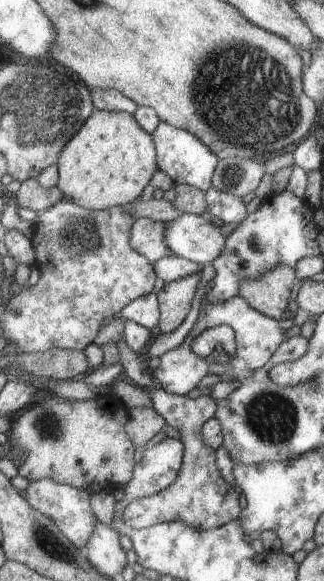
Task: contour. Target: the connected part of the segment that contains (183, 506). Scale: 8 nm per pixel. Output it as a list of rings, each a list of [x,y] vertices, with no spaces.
[[[124,338],[115,345],[118,346],[120,352],[121,370],[127,374],[127,378],[135,386],[147,388],[154,412],[160,413],[167,419],[169,426],[173,426],[181,433],[180,439],[185,452],[178,478],[164,491],[150,497],[141,497],[129,503],[124,510],[123,520],[136,529],[177,521],[202,531],[235,522],[241,516],[239,514],[241,512],[239,496],[235,494],[233,486],[229,486],[229,483],[223,478],[216,463],[214,450],[202,437],[203,426],[216,416],[218,402],[211,395],[201,395],[197,399],[191,399],[187,395],[168,393],[166,389],[158,386],[146,361],[141,360],[141,355],[133,352],[126,345]]]

